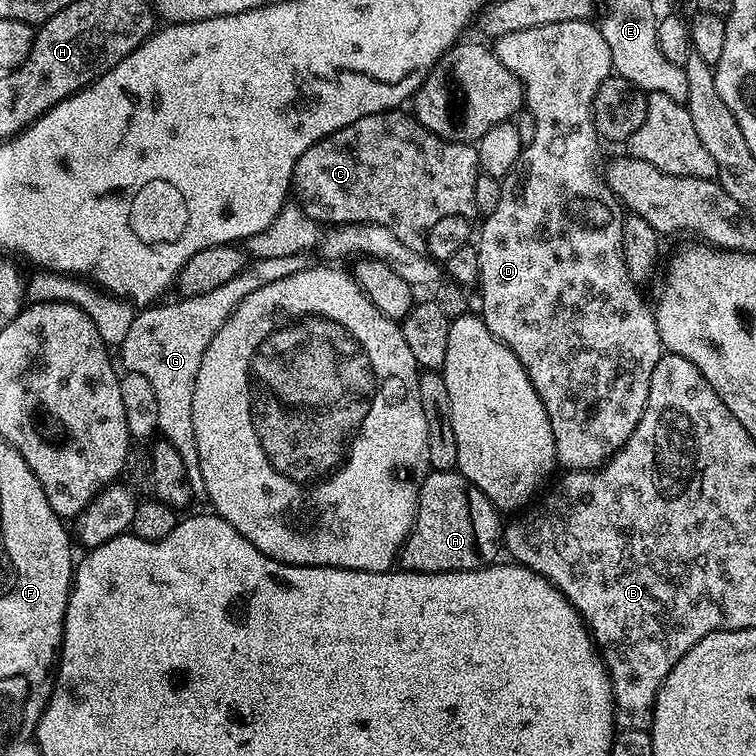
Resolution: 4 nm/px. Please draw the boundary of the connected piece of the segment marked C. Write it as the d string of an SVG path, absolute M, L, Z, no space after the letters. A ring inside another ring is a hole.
M404 110L379 112L358 118L350 126L342 126L334 134L322 138L302 158L296 160L292 171L291 191L295 203L309 218L324 226L337 224L377 224L386 226L414 250L424 252L428 231L447 216L477 215L474 202L474 182L481 175L475 147L463 140L443 140L438 134L426 130L415 115Z

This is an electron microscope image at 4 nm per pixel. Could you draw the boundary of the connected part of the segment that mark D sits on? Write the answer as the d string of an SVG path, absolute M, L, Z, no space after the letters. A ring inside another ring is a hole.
M571 20L570 22L554 22L553 24L539 24L533 28L519 28L513 32L508 31L506 34L495 37L494 51L498 62L502 62L502 66L506 66L506 70L510 70L510 74L514 74L520 79L520 85L524 87L524 104L526 108L532 111L532 140L525 143L523 150L520 151L518 162L514 162L514 166L510 170L510 174L505 176L502 181L502 199L498 201L498 210L494 210L489 216L483 217L482 223L478 228L478 243L475 245L476 253L478 254L478 262L480 263L480 279L478 281L478 289L480 288L480 309L479 315L482 317L485 326L490 330L490 334L494 334L494 338L498 338L501 342L512 351L518 358L518 362L522 362L522 366L526 370L526 374L530 378L530 382L534 386L534 390L538 394L538 398L542 398L542 402L546 406L546 414L550 418L550 430L554 430L554 446L556 447L556 463L561 469L575 470L577 472L587 472L595 470L608 463L624 443L630 438L630 434L634 434L634 430L638 426L638 422L644 413L644 407L648 401L650 394L650 378L654 374L654 366L658 366L662 355L662 345L660 335L658 334L658 326L656 325L656 313L646 301L640 297L641 289L630 278L630 274L626 270L626 262L622 254L622 226L624 225L625 209L617 200L614 193L610 191L607 183L595 172L596 168L596 135L598 129L592 118L592 103L598 94L598 86L602 86L602 82L607 76L613 75L612 59L610 58L610 46L606 46L606 38L602 38L599 27L595 23L587 20Z

